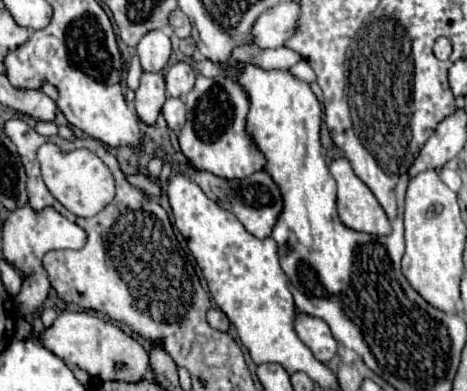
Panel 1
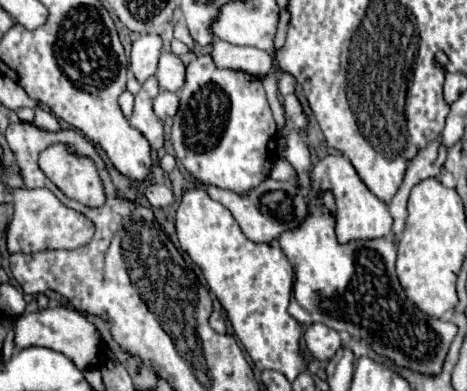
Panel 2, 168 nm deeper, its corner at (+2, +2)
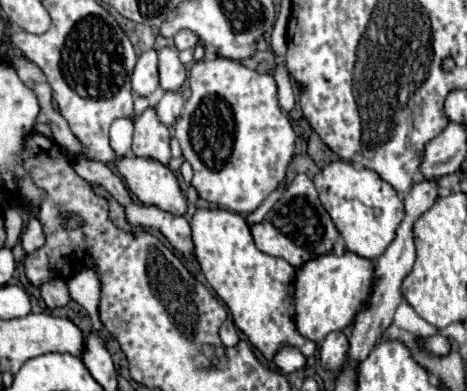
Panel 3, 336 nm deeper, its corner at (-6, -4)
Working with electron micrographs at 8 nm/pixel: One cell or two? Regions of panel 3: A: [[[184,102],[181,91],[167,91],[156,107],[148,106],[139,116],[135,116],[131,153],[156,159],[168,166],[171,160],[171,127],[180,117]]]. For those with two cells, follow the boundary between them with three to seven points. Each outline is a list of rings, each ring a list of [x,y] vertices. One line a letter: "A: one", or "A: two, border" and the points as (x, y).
A: two, border (155, 107), (157, 118), (170, 128)

